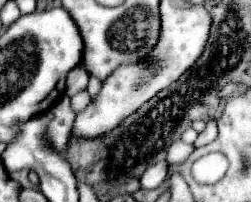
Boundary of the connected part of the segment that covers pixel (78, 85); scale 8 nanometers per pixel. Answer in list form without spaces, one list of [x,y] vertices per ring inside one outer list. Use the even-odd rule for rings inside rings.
[[[82,66],[74,68],[74,70],[68,74],[68,80],[66,80],[66,94],[68,94],[68,96],[74,96],[76,92],[86,90],[86,88],[88,88],[88,80],[90,80],[90,74],[88,74]]]

